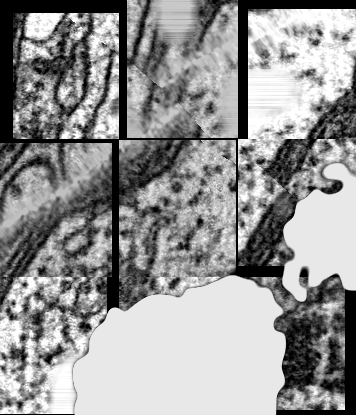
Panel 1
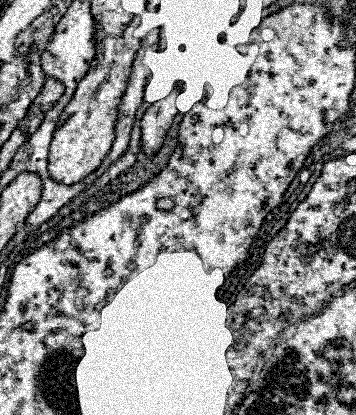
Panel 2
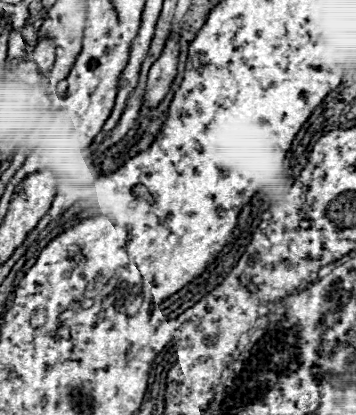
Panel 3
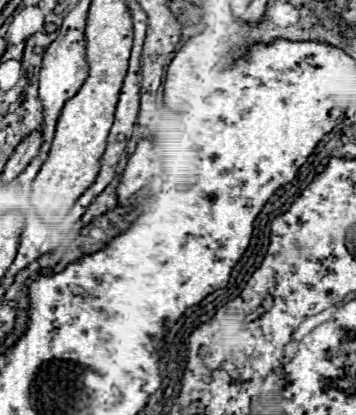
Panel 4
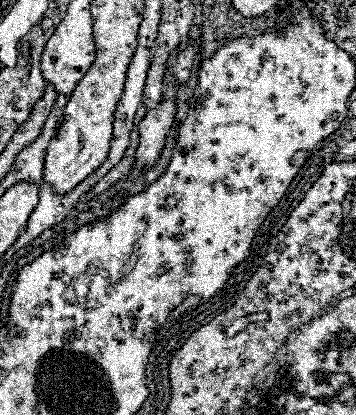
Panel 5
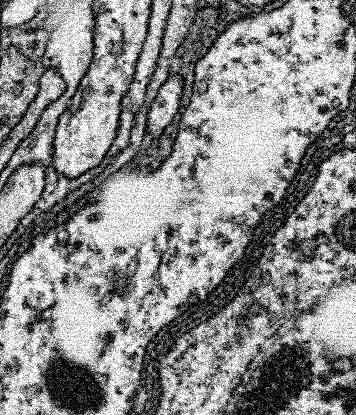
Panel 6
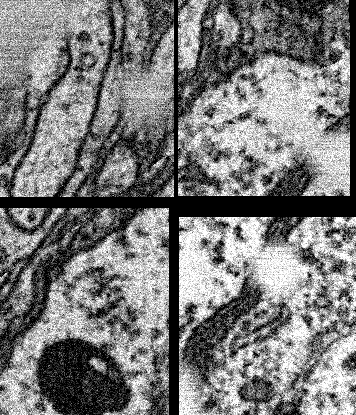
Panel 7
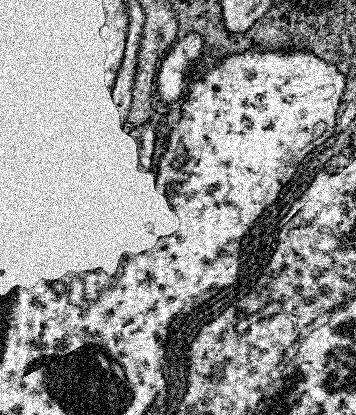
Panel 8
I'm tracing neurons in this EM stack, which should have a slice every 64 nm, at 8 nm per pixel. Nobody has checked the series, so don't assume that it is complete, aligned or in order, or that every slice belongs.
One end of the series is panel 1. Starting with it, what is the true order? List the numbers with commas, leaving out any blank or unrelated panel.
1, 3, 6, 2, 5, 8, 4, 7

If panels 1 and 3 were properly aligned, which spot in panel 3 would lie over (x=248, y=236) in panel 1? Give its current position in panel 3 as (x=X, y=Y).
(x=224, y=224)

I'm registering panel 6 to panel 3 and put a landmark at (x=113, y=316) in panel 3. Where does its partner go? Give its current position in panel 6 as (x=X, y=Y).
(x=105, y=300)

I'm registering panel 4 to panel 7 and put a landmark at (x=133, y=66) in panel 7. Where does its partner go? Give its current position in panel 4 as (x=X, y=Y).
(x=150, y=78)

